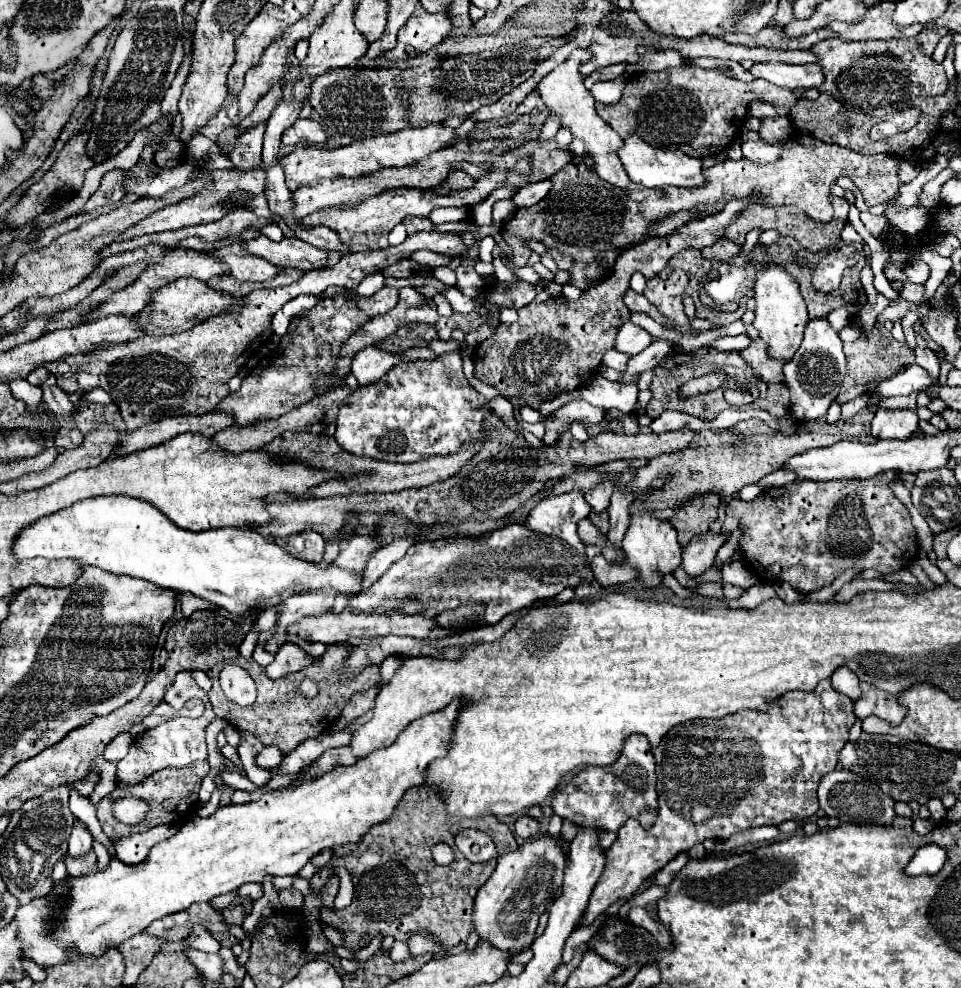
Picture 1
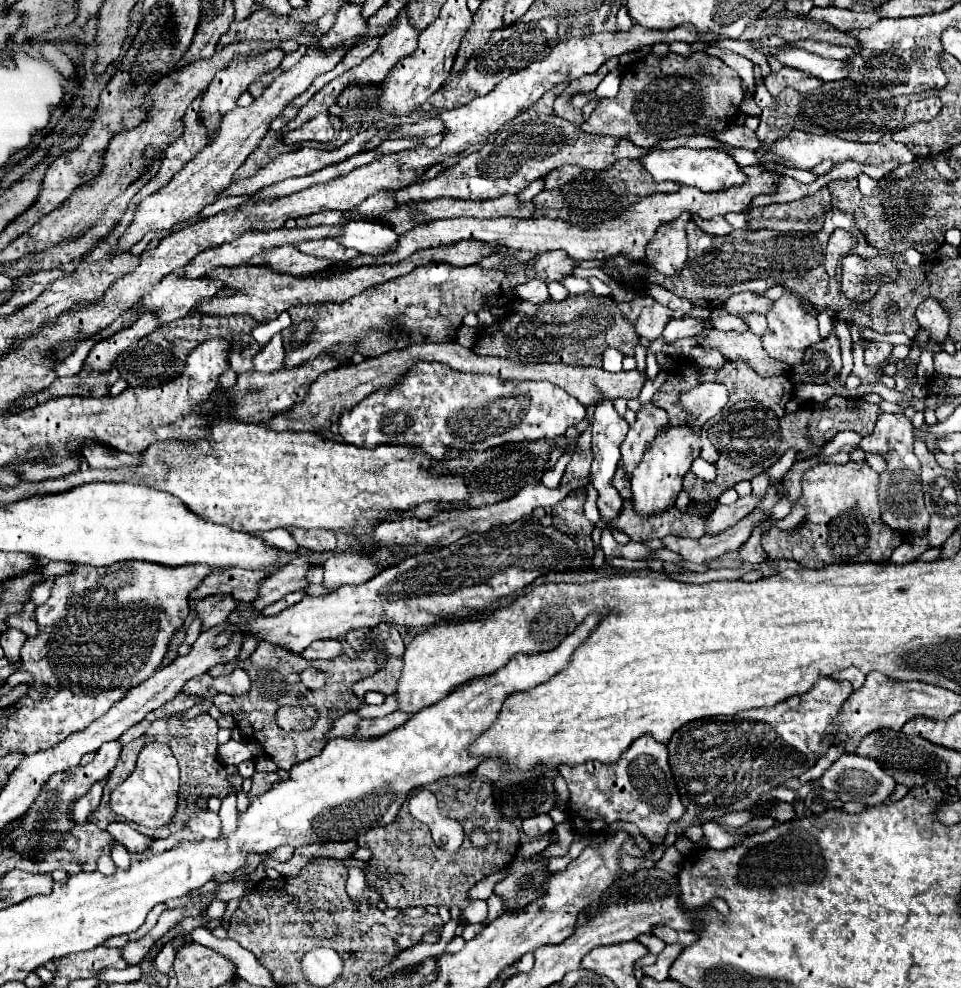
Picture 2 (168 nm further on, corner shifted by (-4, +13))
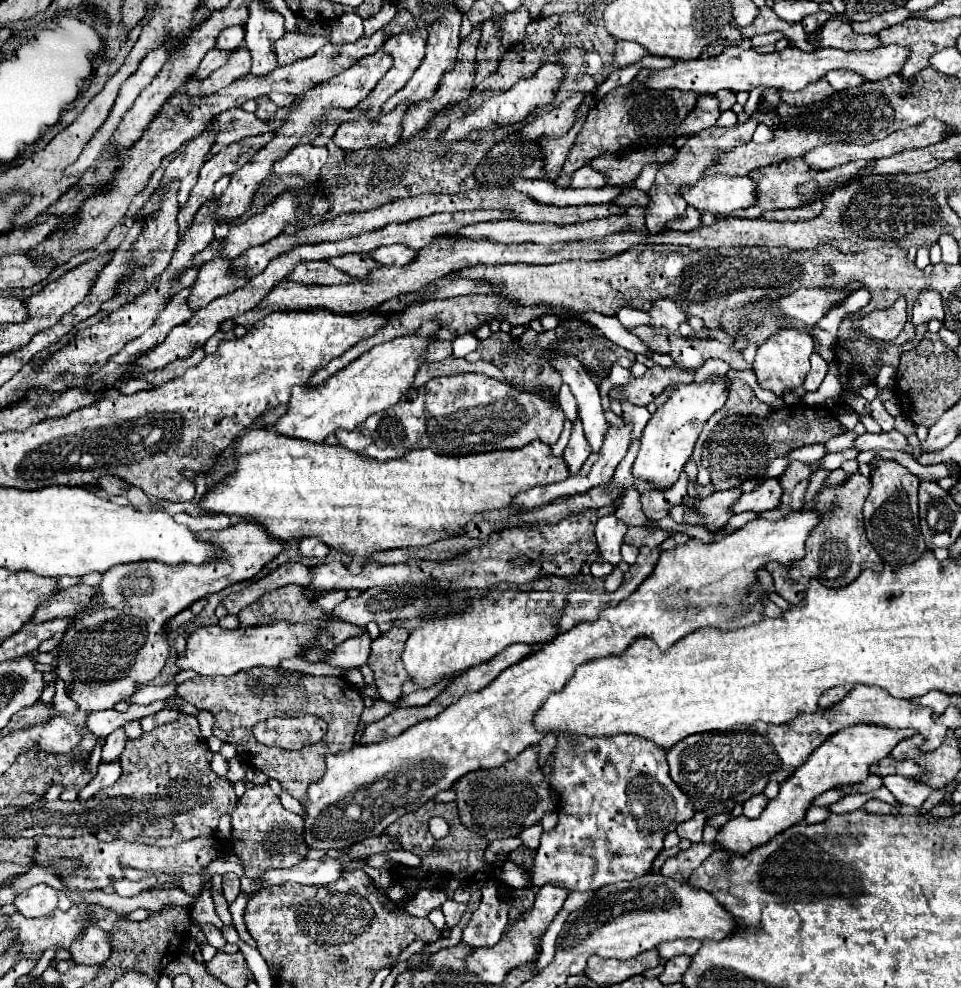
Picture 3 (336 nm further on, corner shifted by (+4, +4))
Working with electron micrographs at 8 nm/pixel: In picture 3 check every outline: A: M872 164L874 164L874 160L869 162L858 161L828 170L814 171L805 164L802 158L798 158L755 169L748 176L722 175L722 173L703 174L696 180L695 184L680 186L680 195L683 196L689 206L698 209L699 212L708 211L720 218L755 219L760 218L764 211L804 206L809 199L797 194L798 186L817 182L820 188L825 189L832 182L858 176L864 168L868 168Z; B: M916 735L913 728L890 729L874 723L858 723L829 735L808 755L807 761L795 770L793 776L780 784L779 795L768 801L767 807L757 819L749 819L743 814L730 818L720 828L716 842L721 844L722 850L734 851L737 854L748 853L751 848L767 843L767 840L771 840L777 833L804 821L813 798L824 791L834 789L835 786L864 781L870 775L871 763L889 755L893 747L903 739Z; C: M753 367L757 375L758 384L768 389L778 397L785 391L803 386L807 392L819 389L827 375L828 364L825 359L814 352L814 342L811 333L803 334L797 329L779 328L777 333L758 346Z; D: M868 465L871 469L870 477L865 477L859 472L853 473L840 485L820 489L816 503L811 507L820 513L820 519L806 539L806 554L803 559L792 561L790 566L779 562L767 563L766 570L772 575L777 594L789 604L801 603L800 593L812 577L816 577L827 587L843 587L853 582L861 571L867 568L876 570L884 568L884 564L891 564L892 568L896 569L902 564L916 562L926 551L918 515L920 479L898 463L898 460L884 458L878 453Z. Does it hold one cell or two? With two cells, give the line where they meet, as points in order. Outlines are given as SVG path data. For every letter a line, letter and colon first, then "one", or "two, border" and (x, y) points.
A: two, border (748, 175), (755, 185), (755, 200), (748, 206), (722, 213), (718, 216)
B: one
C: two, border (813, 351), (809, 358), (808, 373), (804, 377), (802, 384)
D: two, border (870, 477), (869, 490), (862, 506), (863, 528), (867, 540), (884, 563)

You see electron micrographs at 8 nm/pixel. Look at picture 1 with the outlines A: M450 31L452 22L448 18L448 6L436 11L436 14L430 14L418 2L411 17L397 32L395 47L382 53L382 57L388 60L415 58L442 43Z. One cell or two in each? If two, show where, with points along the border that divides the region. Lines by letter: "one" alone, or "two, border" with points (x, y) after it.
A: one

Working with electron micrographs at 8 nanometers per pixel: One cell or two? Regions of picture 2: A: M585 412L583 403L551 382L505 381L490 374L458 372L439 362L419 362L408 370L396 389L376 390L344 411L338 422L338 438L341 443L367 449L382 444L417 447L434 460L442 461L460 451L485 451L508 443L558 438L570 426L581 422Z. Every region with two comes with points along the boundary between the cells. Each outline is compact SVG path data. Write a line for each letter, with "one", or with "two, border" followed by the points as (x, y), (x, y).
A: one

